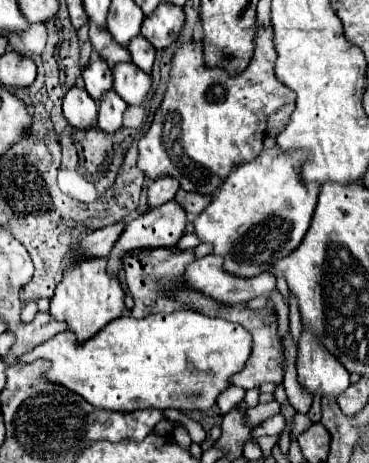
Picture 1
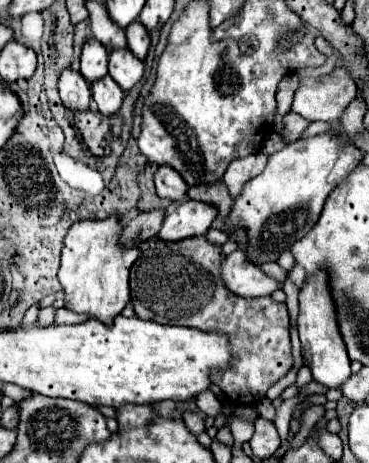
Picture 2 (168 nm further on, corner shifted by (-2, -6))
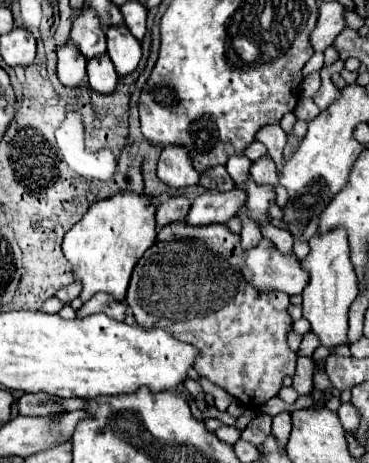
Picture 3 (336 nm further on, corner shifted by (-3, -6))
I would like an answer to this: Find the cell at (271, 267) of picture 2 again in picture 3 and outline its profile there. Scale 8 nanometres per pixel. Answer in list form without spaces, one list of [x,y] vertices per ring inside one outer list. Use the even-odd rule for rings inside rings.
[[[213,167],[211,171],[205,171],[199,179],[199,185],[205,187],[207,191],[231,191],[235,187],[225,167]]]

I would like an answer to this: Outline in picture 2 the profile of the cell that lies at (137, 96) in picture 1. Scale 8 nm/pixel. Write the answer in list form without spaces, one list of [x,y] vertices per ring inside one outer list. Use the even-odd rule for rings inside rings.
[[[126,47],[122,51],[110,53],[108,73],[124,91],[130,91],[142,79],[144,63],[136,59],[136,55],[132,55],[132,51]]]

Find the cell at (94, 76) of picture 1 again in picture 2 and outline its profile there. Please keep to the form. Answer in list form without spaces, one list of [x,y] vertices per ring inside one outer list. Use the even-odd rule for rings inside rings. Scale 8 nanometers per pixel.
[[[88,39],[82,45],[80,63],[82,63],[80,73],[88,81],[104,77],[108,73],[108,53],[106,53],[106,47],[102,47],[102,43],[98,43],[96,39]]]

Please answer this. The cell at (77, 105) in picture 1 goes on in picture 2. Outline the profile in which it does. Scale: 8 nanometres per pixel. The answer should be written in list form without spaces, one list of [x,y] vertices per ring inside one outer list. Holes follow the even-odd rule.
[[[70,67],[64,69],[58,77],[58,91],[68,109],[82,111],[90,107],[90,99],[92,99],[90,85],[86,83],[86,79],[82,79],[80,71],[74,71]]]

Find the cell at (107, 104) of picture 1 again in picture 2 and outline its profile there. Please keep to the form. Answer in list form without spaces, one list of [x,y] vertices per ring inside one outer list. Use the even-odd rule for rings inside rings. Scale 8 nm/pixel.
[[[104,75],[102,79],[96,79],[94,83],[90,83],[90,87],[92,87],[92,99],[96,101],[100,113],[114,115],[114,113],[120,111],[124,91],[110,79],[110,75]]]

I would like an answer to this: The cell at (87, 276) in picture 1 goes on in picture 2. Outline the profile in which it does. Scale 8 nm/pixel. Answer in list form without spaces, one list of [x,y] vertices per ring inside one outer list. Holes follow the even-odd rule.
[[[116,213],[106,219],[82,219],[68,229],[58,271],[58,279],[64,287],[66,309],[86,313],[104,323],[112,323],[112,319],[120,315],[120,311],[128,305],[130,267],[138,259],[140,249],[138,243],[134,243],[132,247],[124,247],[120,243],[122,231],[124,227],[120,225]]]

